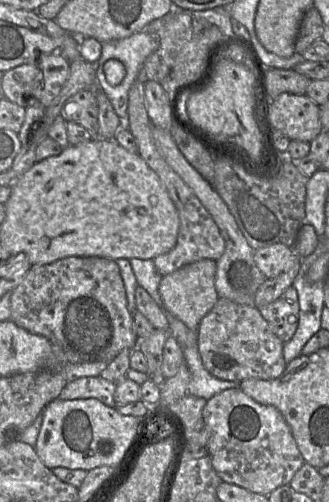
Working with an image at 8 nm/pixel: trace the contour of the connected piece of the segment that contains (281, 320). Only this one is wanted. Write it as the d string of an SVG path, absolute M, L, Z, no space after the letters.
M293 285L287 288L277 300L259 310L283 343L293 337L298 327L300 311L297 290Z

